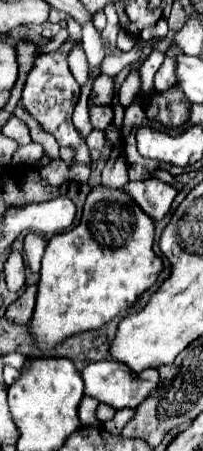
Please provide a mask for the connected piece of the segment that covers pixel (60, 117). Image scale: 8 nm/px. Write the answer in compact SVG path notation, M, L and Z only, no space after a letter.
M66 39L62 43L60 49L52 51L52 53L46 53L42 57L38 57L34 61L34 67L28 75L28 81L24 85L24 91L22 91L22 105L24 109L40 123L40 127L46 131L46 133L52 133L56 137L56 141L60 145L68 145L68 147L74 147L76 149L76 161L73 163L91 164L91 157L89 149L86 143L82 143L82 137L80 133L74 129L72 125L72 109L78 101L78 95L80 95L80 85L76 83L76 79L72 77L70 69L68 69L68 53L72 49L72 43L74 39Z

